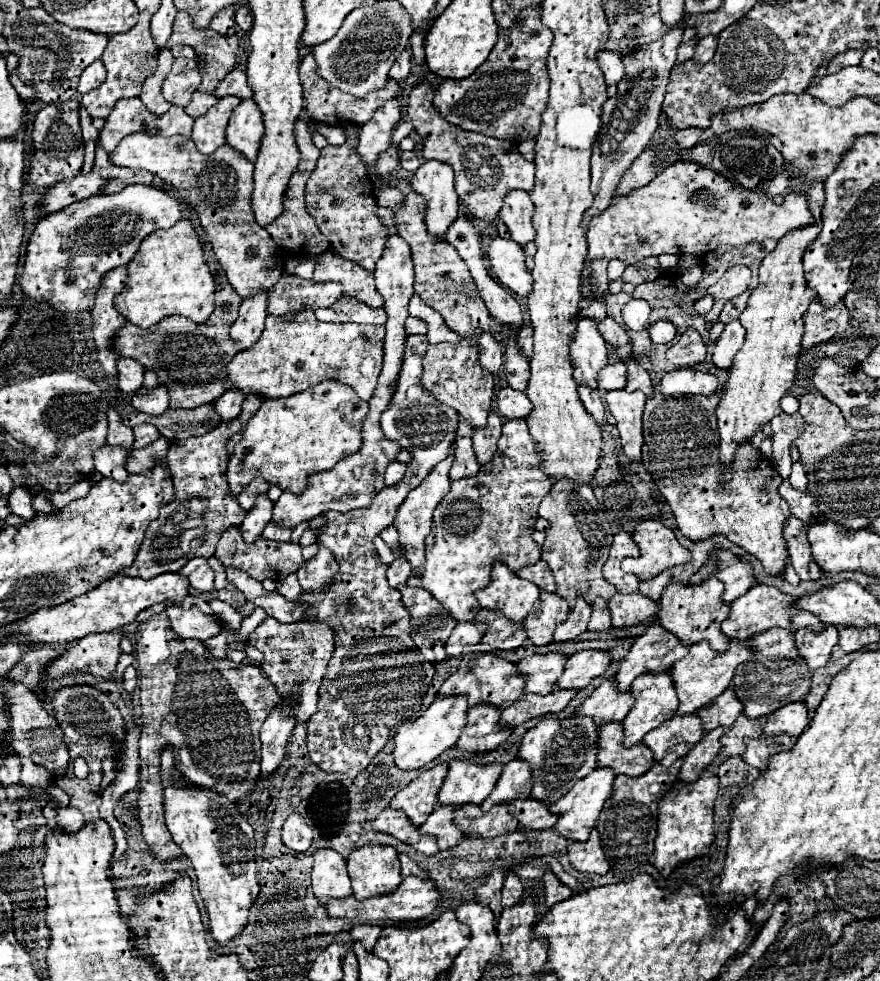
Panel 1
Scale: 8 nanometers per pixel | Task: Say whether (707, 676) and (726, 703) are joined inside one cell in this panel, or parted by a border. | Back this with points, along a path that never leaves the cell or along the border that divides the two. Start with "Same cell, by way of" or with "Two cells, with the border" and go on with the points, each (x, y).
Two cells, with the border (696, 713), (699, 708), (704, 708), (707, 704), (710, 704), (729, 687)

